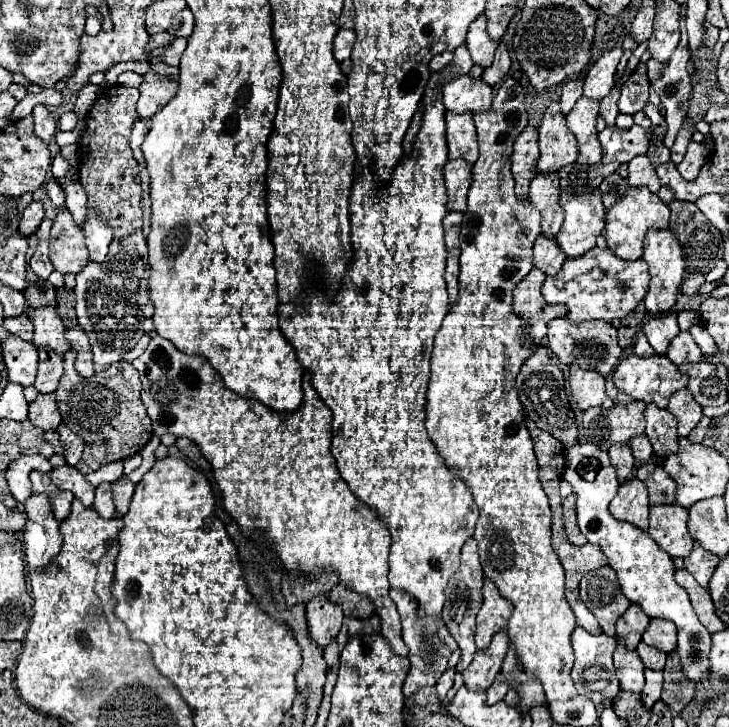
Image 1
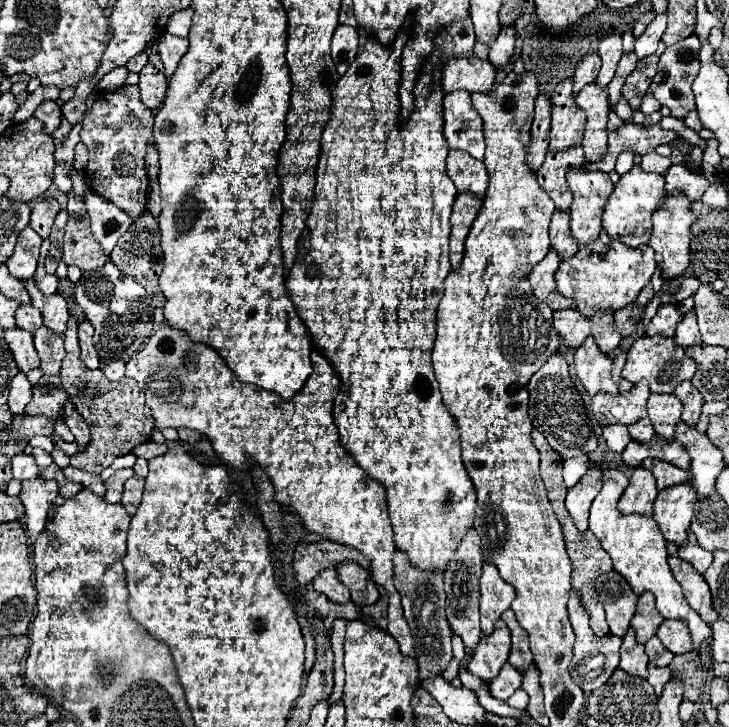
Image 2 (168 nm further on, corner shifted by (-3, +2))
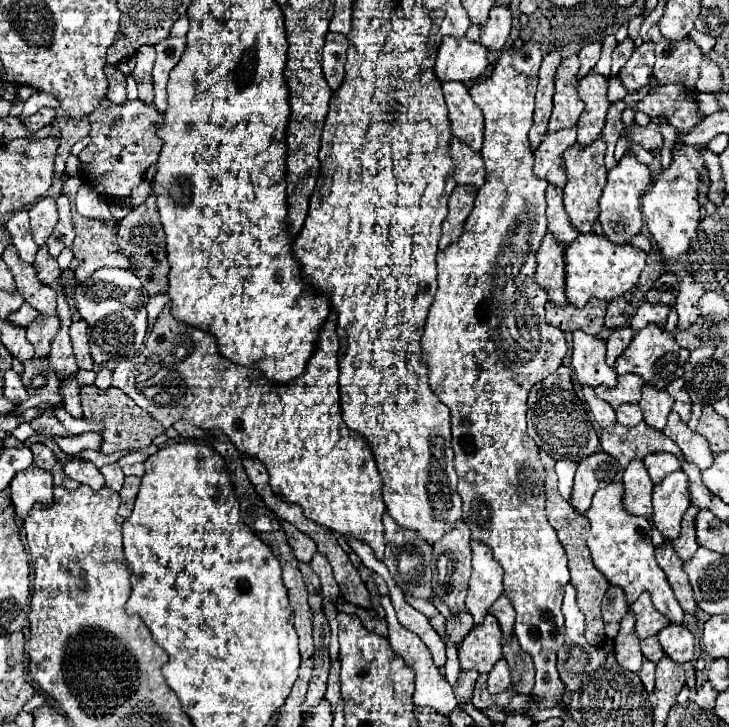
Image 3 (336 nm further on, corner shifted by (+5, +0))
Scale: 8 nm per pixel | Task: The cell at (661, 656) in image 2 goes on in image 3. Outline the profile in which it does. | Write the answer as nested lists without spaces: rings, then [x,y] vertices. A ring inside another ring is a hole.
[[[648,637],[648,639],[640,641],[640,647],[642,647],[644,657],[646,657],[646,659],[650,659],[652,663],[658,663],[658,661],[664,657],[662,647],[660,647],[660,643],[658,643],[658,639],[656,639],[656,637]]]

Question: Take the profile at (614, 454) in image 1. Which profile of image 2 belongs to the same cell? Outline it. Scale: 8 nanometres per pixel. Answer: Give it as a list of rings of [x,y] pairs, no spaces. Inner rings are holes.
[[[616,423],[616,425],[606,425],[602,431],[604,431],[606,445],[608,445],[614,453],[622,453],[624,447],[626,447],[626,445],[630,443],[630,439],[632,439],[632,437],[628,437],[626,425],[620,425],[620,423]]]

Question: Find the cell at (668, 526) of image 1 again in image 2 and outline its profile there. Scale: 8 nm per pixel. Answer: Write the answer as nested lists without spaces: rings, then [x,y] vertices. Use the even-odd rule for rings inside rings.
[[[688,481],[672,485],[658,493],[654,501],[654,519],[666,541],[672,541],[676,545],[680,545],[680,541],[686,541],[686,531],[690,527],[696,501],[698,497],[696,493],[692,493],[692,485],[688,485]]]

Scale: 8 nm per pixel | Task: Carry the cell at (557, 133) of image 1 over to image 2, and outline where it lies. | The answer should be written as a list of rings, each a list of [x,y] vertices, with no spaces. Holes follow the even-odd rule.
[[[572,77],[560,81],[552,95],[550,151],[564,151],[580,145],[584,123],[584,111],[576,105],[572,95]]]

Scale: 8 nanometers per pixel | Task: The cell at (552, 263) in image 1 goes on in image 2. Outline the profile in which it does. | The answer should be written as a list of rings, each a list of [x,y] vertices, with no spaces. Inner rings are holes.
[[[554,211],[552,223],[550,223],[550,241],[552,247],[558,251],[560,259],[570,259],[576,255],[578,245],[570,237],[570,217],[568,211]]]

